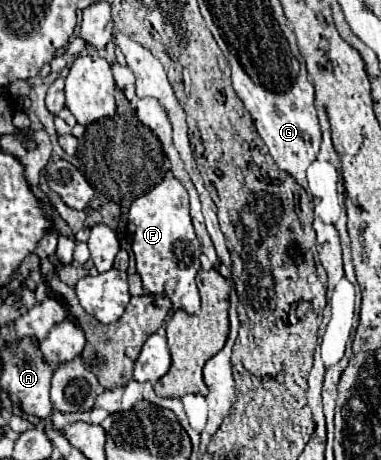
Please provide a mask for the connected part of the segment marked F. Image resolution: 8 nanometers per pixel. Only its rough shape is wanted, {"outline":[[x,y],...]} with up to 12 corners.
{"outline":[[164,178],[128,210],[136,274],[172,312],[200,310],[188,194]]}

